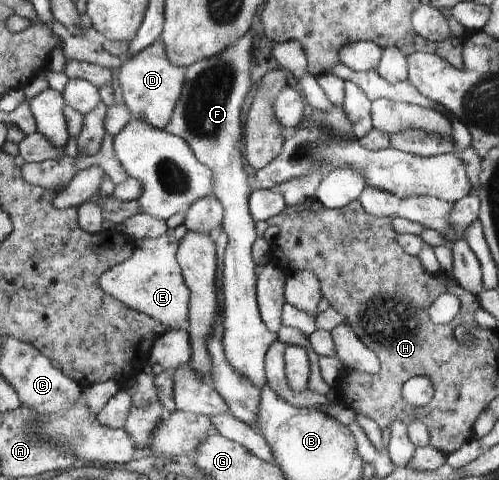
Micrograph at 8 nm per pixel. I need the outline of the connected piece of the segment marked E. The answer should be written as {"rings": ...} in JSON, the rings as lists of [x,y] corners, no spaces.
{"rings":[[[173,235],[135,240],[135,251],[130,259],[115,265],[101,279],[104,291],[130,308],[158,320],[172,330],[188,319],[188,284],[183,276],[177,253],[181,240]]]}

